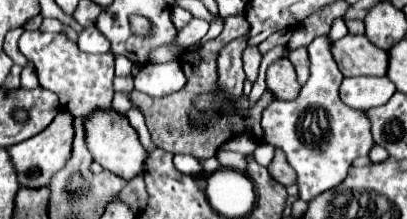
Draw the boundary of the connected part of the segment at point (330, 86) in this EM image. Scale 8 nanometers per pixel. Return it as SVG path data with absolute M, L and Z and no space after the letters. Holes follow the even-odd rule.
M327 36L315 38L311 46L307 46L309 62L311 62L311 76L309 82L301 88L299 96L291 102L275 100L271 102L261 116L261 128L263 128L263 142L281 148L287 156L287 162L297 172L297 186L299 186L299 198L309 202L317 198L319 194L339 186L345 176L347 168L351 166L353 158L367 156L373 148L371 138L371 124L367 122L365 114L359 110L353 110L345 106L339 98L339 84L343 80L343 74L335 66L335 60L331 58L331 42ZM321 108L327 114L327 138L321 136L321 140L315 140L313 144L307 144L303 136L299 134L299 122L305 118L307 110Z

